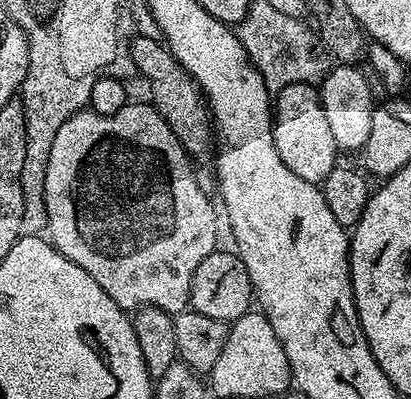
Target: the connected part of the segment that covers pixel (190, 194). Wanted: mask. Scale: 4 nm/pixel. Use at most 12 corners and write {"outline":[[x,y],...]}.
{"outline":[[151,103],[51,142],[48,239],[119,307],[186,311],[219,212]]}

